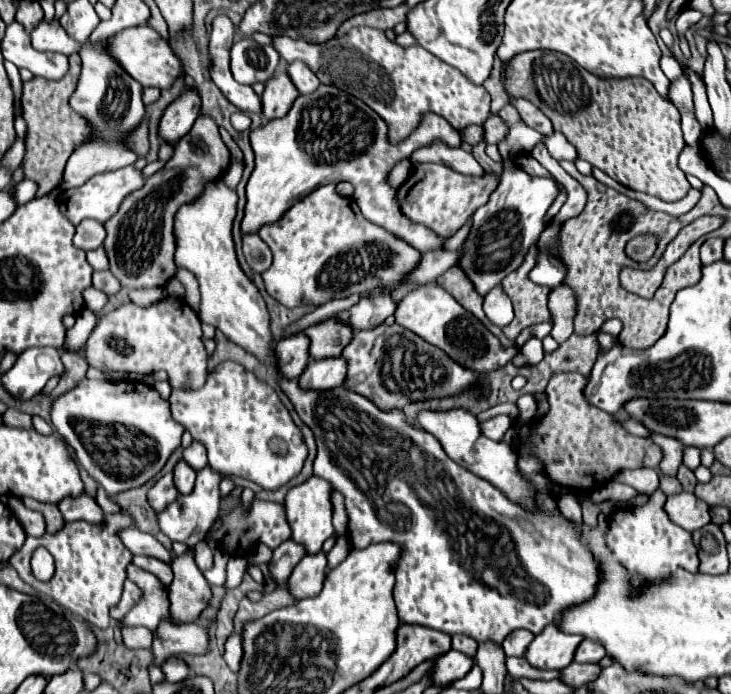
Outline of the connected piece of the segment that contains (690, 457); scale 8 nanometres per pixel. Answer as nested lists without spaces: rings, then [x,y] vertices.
[[[686,448],[682,456],[682,464],[690,470],[696,470],[700,466],[700,450],[698,448]]]

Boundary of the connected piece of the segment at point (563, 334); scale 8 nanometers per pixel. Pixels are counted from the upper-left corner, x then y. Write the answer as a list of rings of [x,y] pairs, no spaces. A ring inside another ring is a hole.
[[[560,284],[550,292],[548,308],[552,310],[554,320],[550,335],[561,344],[574,332],[573,319],[578,308],[578,296],[568,284]]]

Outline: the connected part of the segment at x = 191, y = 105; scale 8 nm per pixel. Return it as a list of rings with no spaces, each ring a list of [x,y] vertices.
[[[196,90],[184,92],[178,100],[174,100],[160,118],[160,138],[168,144],[176,144],[182,136],[186,136],[200,112],[200,98]]]

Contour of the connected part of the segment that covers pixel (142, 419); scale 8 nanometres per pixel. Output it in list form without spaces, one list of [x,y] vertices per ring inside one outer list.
[[[86,378],[74,390],[54,402],[52,424],[76,450],[80,464],[108,492],[108,496],[138,488],[152,480],[164,468],[168,456],[180,446],[180,438],[184,434],[184,428],[180,428],[180,424],[172,420],[170,402],[162,400],[156,388],[142,384],[140,380],[100,382]]]

